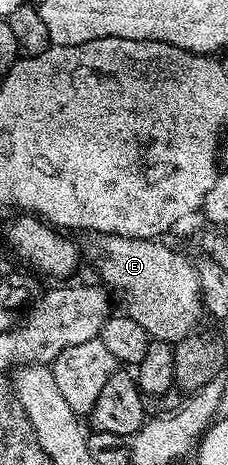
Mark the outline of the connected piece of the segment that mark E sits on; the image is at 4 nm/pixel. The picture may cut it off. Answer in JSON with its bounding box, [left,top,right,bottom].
[95,235,205,345]

